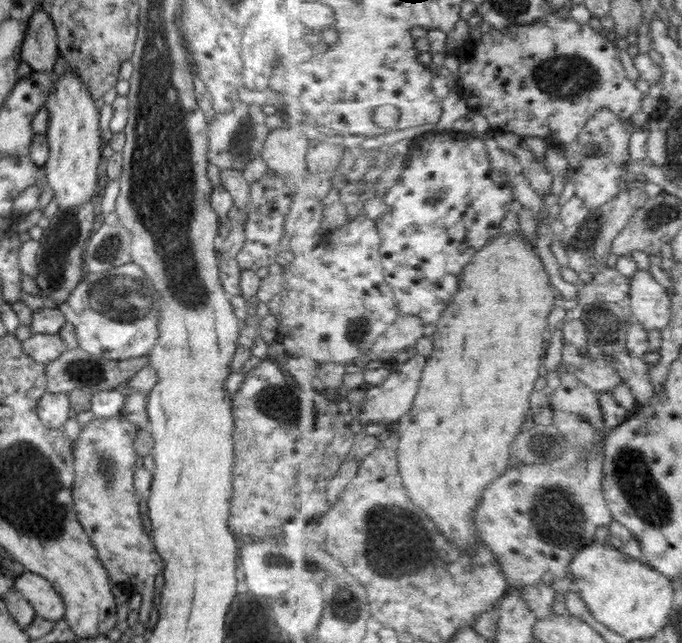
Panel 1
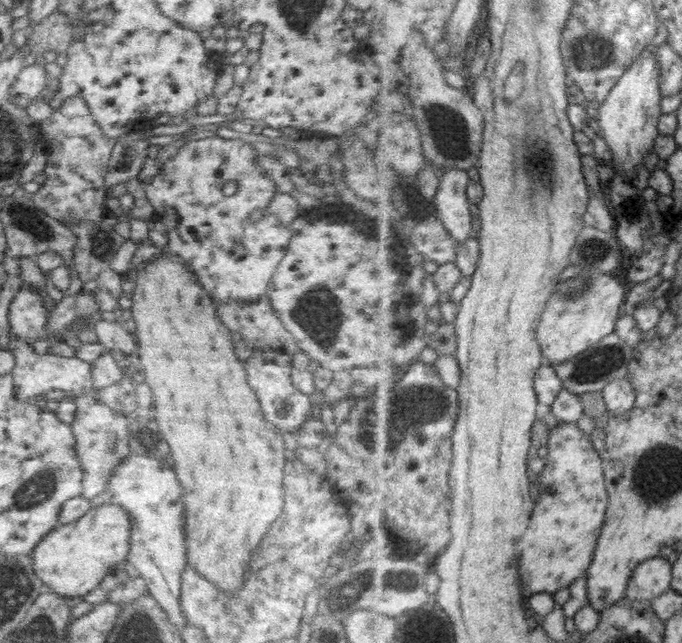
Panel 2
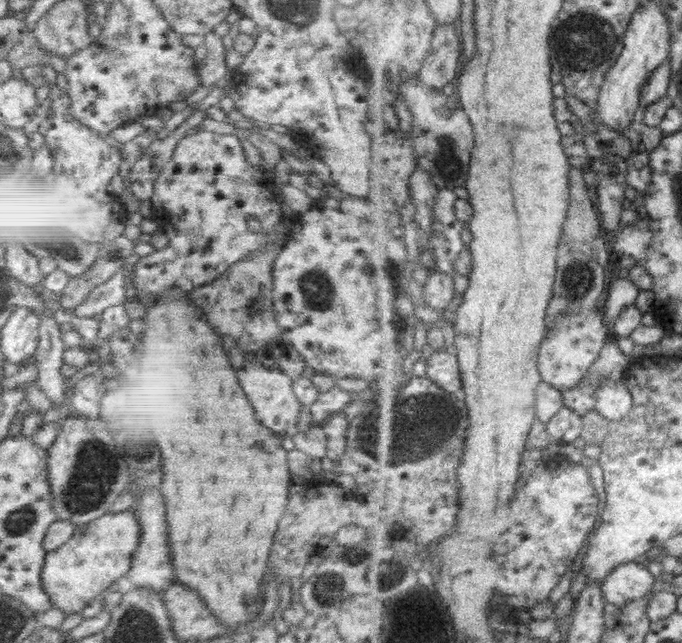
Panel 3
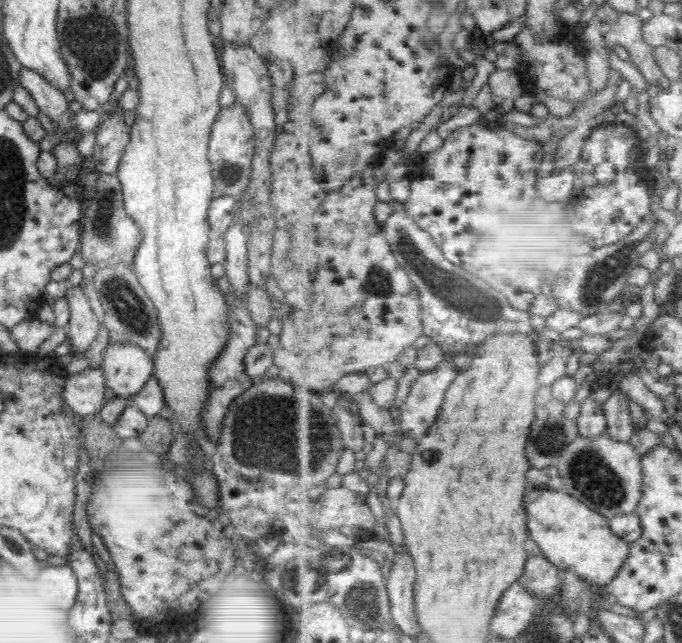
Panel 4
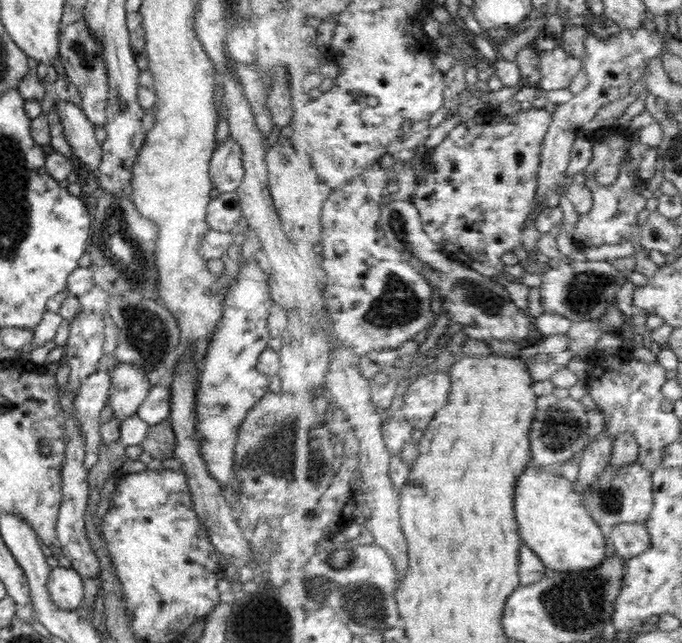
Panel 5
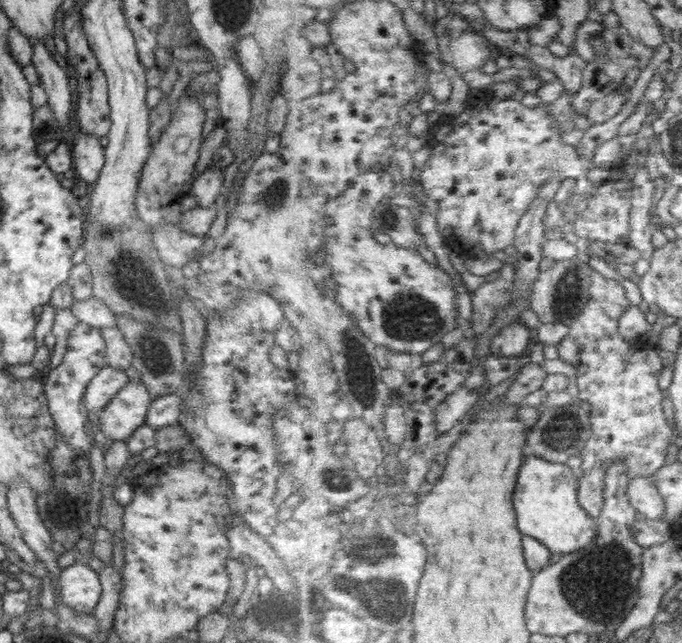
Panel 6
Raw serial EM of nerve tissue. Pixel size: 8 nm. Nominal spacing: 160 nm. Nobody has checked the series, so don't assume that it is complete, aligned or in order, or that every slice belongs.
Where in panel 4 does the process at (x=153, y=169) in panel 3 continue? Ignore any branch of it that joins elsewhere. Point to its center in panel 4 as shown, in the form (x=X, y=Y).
(x=559, y=188)

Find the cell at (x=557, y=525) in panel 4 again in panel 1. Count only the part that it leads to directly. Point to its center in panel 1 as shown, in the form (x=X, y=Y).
(x=634, y=601)

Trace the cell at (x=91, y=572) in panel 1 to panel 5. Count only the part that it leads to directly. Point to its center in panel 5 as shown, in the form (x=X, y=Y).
(x=11, y=462)

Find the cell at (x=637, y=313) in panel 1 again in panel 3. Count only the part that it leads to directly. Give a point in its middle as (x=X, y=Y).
(x=18, y=337)

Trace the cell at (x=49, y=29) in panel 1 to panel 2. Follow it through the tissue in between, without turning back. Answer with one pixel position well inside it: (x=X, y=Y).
(x=672, y=73)

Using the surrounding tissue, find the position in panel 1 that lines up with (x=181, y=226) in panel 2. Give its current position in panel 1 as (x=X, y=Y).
(x=489, y=232)

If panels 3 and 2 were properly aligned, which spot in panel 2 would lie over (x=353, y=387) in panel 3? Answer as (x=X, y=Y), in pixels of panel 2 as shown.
(x=348, y=379)

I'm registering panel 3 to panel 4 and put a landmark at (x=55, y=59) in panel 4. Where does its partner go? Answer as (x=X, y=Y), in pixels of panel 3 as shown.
(x=628, y=61)

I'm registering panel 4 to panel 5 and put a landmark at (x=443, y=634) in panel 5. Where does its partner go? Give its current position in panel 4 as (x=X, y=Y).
(x=451, y=635)

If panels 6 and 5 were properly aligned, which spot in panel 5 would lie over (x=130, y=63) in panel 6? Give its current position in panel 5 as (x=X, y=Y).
(x=129, y=62)

